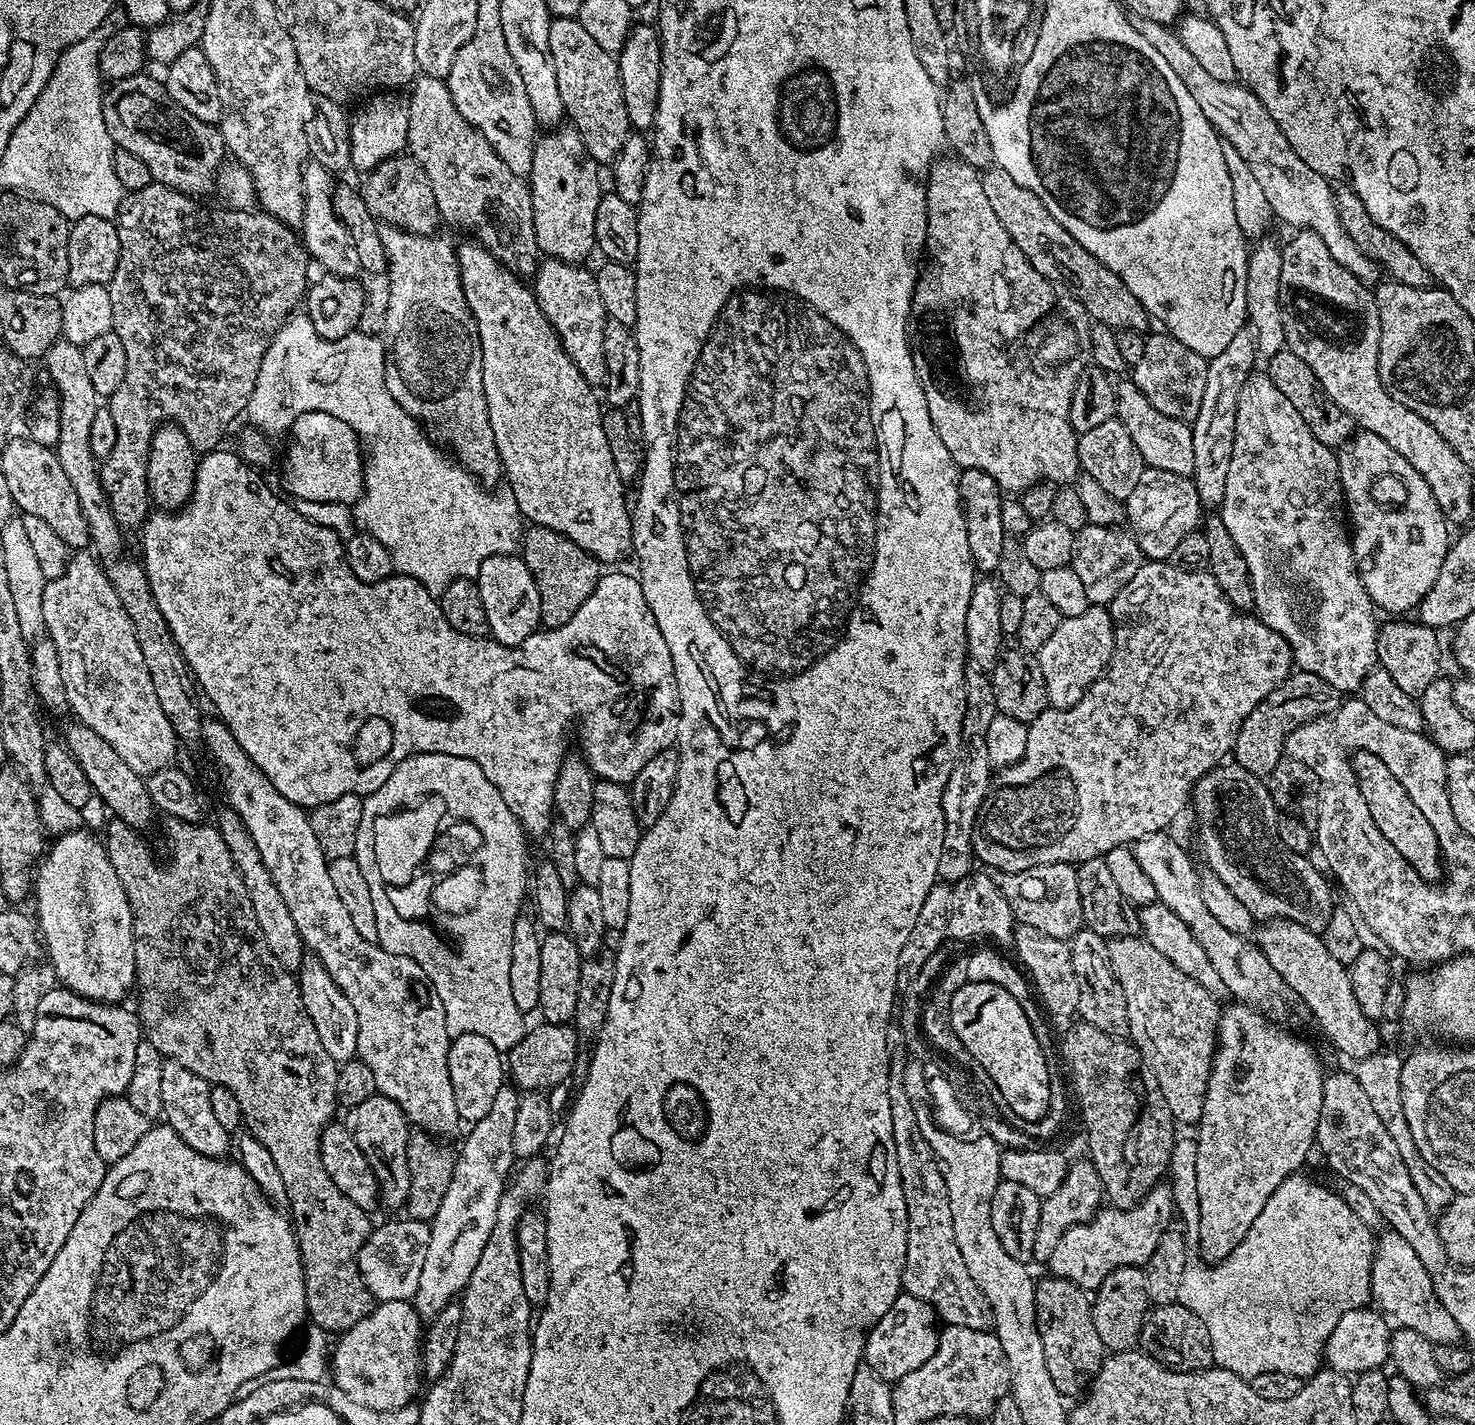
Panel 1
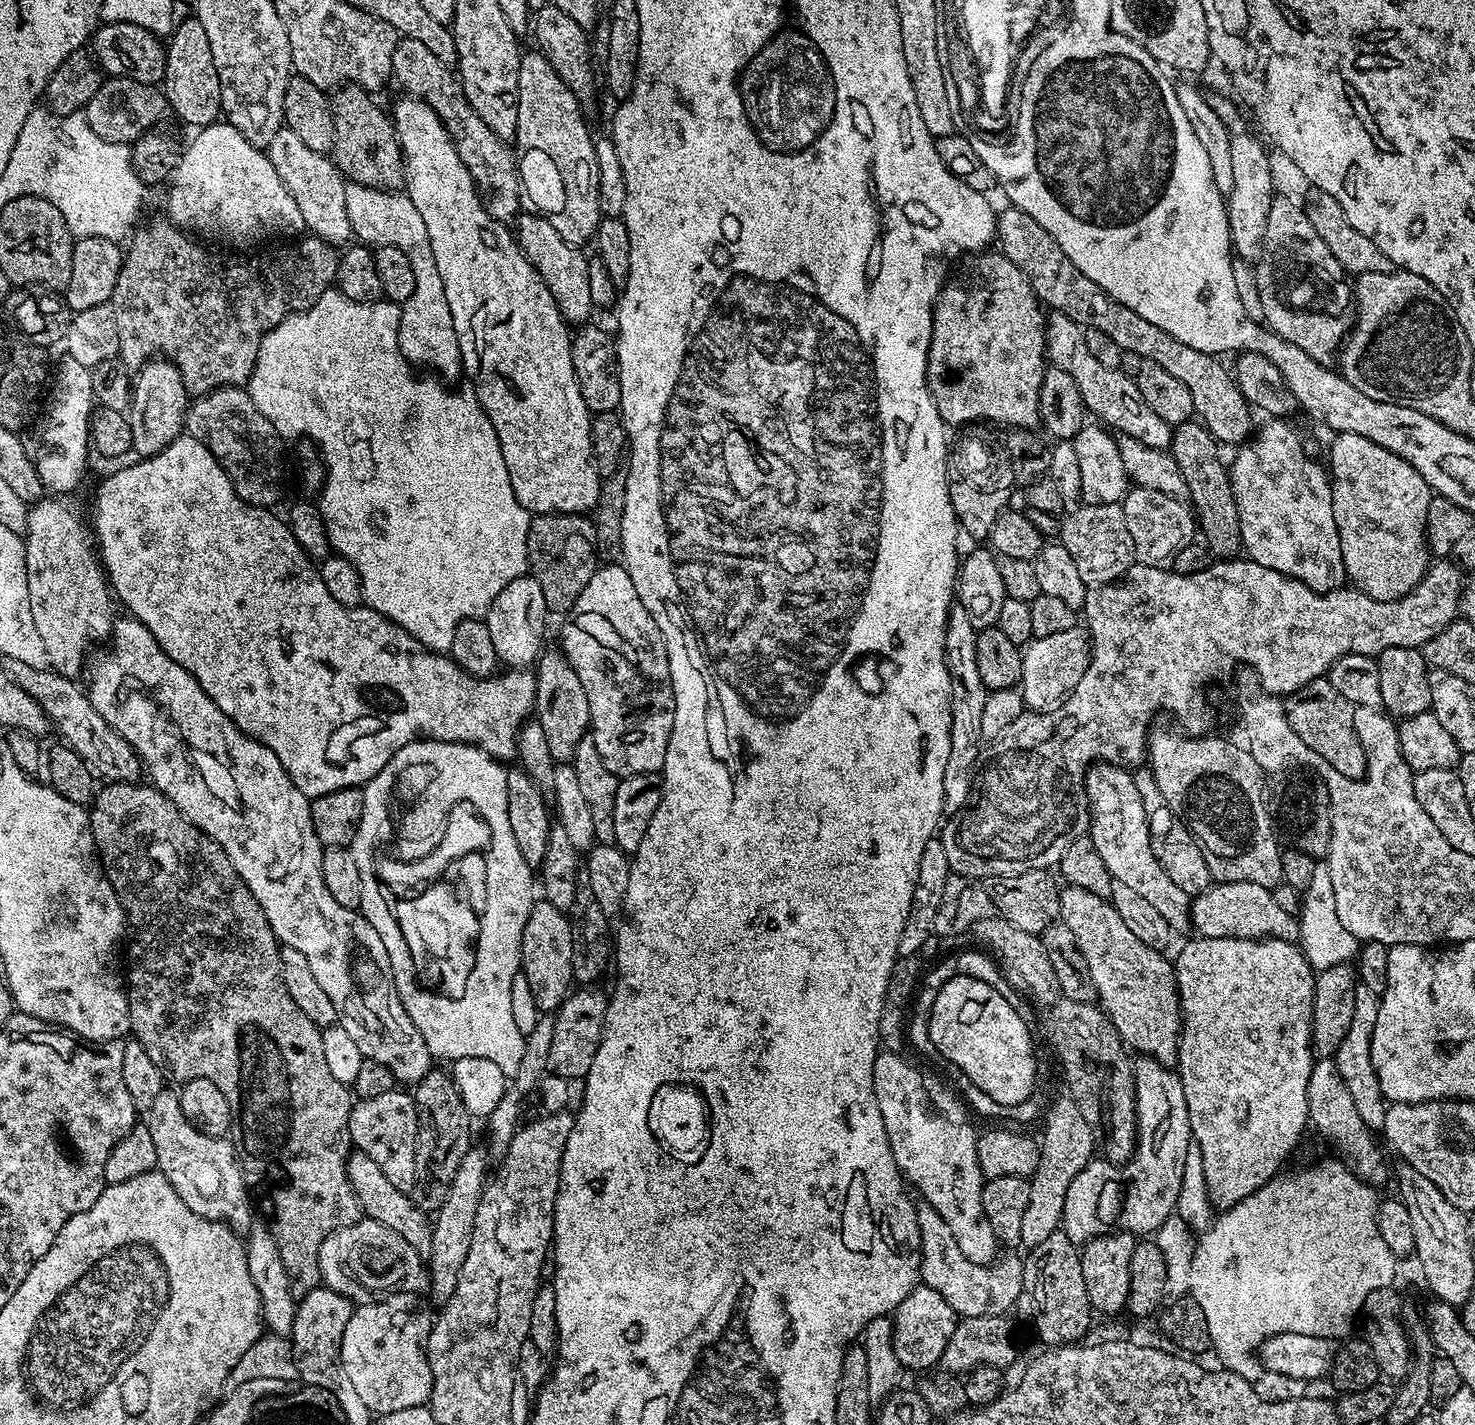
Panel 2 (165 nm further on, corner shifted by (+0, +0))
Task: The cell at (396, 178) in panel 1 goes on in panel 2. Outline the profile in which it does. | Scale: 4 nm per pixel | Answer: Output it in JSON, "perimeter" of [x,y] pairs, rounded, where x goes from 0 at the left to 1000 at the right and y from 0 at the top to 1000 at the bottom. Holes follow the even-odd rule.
{"perimeter":[[[241,59],[229,62],[224,69],[226,83],[225,113],[238,128],[260,135],[272,134],[275,130],[274,109],[268,96],[268,86],[252,70],[249,62]]]}

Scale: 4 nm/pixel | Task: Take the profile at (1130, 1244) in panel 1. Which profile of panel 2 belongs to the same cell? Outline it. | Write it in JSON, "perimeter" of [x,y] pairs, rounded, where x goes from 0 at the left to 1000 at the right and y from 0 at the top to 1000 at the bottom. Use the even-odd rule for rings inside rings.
{"perimeter":[[[778,740],[774,740],[772,743],[769,747],[772,802],[767,813],[764,817],[757,818],[751,813],[741,813],[731,824],[731,827],[725,829],[725,835],[723,835],[720,864],[731,874],[756,864],[767,865],[771,869],[778,868],[776,867],[778,865],[786,865],[797,851],[797,844],[801,835],[802,821],[804,819],[804,808],[809,800],[804,768],[801,765],[799,752],[795,751],[791,747],[786,747]]]}

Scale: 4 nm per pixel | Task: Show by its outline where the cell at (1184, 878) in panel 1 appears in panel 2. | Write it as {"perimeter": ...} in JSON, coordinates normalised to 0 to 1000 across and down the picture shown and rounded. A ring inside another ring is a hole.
{"perimeter":[[[744,535],[738,538],[735,553],[739,562],[739,586],[755,618],[763,619],[766,625],[774,627],[774,630],[777,630],[777,633],[780,633],[780,636],[782,636],[782,639],[785,639],[785,641],[788,641],[796,653],[805,651],[808,648],[808,632],[796,622],[793,613],[791,613],[782,599],[777,568],[774,557],[772,557],[769,544],[759,536]]]}

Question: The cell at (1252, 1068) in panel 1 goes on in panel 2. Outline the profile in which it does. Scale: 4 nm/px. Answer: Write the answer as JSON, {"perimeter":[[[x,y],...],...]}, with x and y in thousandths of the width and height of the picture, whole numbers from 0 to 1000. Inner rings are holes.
{"perimeter":[[[810,658],[796,674],[797,688],[799,691],[800,708],[801,713],[801,726],[799,739],[799,752],[801,765],[804,768],[804,776],[807,782],[808,799],[815,806],[816,820],[818,832],[822,847],[832,849],[851,838],[856,832],[865,827],[871,813],[878,807],[884,797],[884,791],[887,791],[887,763],[891,746],[889,735],[889,711],[892,700],[892,686],[889,676],[883,667],[878,662],[873,660],[837,660],[837,658]]]}

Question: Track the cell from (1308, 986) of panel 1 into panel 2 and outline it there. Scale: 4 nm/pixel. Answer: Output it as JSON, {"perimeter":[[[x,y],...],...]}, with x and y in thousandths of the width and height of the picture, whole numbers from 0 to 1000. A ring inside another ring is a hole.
{"perimeter":[[[850,619],[822,620],[808,632],[808,648],[814,658],[837,658],[837,660],[881,660],[879,644],[875,643],[860,624]]]}

